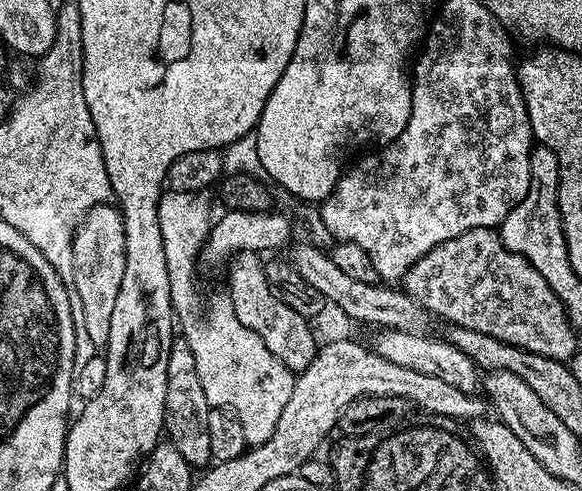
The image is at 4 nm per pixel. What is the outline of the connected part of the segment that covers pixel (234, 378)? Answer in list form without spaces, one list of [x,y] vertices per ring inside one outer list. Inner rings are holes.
[[[176,190],[164,193],[159,201],[159,223],[161,224],[161,238],[165,244],[166,267],[169,268],[169,288],[171,292],[171,306],[175,309],[181,334],[187,340],[193,356],[196,357],[197,375],[201,378],[201,385],[205,390],[205,397],[213,408],[231,410],[241,420],[241,428],[245,432],[245,440],[248,447],[265,444],[273,436],[278,421],[281,420],[281,412],[285,412],[285,404],[289,404],[289,398],[293,396],[296,375],[241,320],[237,320],[235,309],[230,301],[215,302],[211,311],[206,306],[207,298],[199,287],[199,270],[201,271],[200,254],[207,242],[213,225],[211,206],[206,202],[203,194],[182,194]]]

